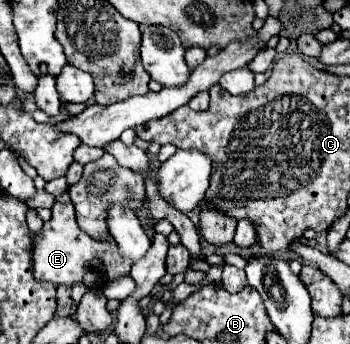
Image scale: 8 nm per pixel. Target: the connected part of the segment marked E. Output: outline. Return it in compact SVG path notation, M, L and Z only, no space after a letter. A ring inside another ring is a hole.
M68 192L60 194L52 206L52 218L44 222L42 230L38 234L30 232L32 236L32 270L34 278L38 282L50 282L54 286L74 286L74 284L84 284L84 274L94 270L98 272L102 284L108 284L112 280L124 278L130 274L130 262L124 260L118 252L118 244L114 242L112 236L104 240L96 240L88 236L86 232L80 230L76 224L76 214L74 206L70 202Z

